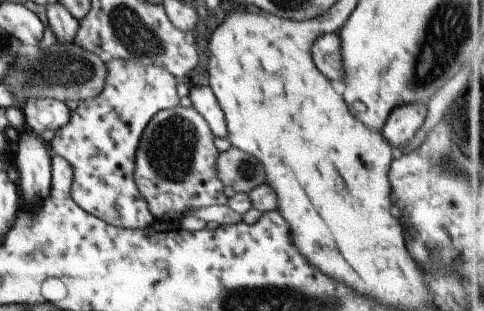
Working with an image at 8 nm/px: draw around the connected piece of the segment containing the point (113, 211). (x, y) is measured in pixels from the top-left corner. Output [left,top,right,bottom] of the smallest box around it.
[48,59,179,230]

